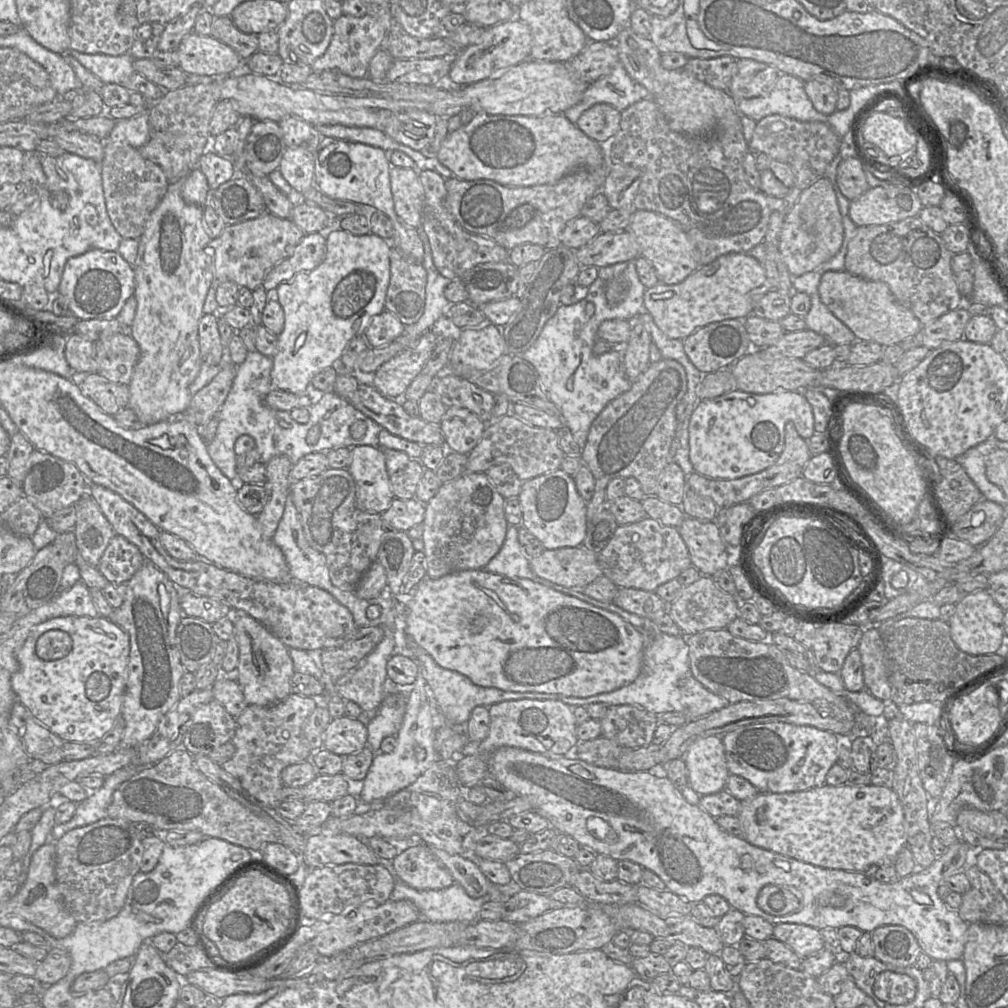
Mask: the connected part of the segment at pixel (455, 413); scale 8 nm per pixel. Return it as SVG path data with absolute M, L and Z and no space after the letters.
M448 407L439 426L446 450L468 455L479 442L486 423L466 408Z

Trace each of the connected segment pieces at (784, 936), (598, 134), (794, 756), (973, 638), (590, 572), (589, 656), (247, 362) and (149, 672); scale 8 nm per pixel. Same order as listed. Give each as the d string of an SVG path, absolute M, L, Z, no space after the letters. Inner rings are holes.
M775 924L773 937L788 946L801 960L824 949L820 931L808 925Z
M597 103L585 110L576 127L588 138L604 144L619 128L620 112L608 104Z
M767 722L738 727L722 736L730 774L738 775L755 786L759 793L804 791L825 783L829 769L837 763L841 738L813 726L785 722Z
M989 590L968 593L956 605L950 618L951 637L956 646L963 652L978 656L994 654L1002 644L1004 610L996 603Z
M582 545L545 549L540 556L530 559L530 567L540 578L578 592L603 575L598 555Z
M481 569L453 572L436 580L428 578L422 580L405 606L403 632L413 639L440 667L464 675L477 686L497 688L506 692L552 693L576 698L609 693L632 683L642 671L645 649L645 637L642 630L637 629L617 614L597 608L578 598L526 578L508 578Z
M248 351L246 359L237 366L236 376L227 398L217 416L219 420L215 438L207 444L207 451L214 464L229 479L238 476L235 441L241 435L249 435L255 440L255 449L260 455L260 462L266 465L273 457L285 455L292 465L307 454L327 452L332 449L353 448L356 446L378 446L380 425L357 410L345 399L332 390L318 393L309 407L309 420L305 424L294 421L288 411L274 410L264 403L268 393L274 388L271 383L273 360L258 351ZM355 421L364 421L366 431L362 438L353 439L349 428Z
M146 560L127 582L123 604L108 618L122 627L130 639L121 713L125 728L120 748L142 746L155 732L162 717L181 698L179 683L186 670L176 647L176 630L184 615L179 604L180 591L160 569Z

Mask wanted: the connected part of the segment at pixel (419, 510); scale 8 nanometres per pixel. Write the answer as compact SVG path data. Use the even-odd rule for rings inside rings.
M394 498L389 508L381 513L386 530L404 531L423 522L425 504L416 498L402 500Z

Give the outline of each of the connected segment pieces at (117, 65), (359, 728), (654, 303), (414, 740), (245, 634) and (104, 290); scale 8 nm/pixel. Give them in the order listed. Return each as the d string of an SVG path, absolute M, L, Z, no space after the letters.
M74 49L68 53L104 84L119 84L135 72L134 58L129 54L111 56L105 54L86 54Z
M344 715L331 719L323 734L322 748L341 757L358 753L366 746L366 725Z
M728 253L713 262L698 267L683 281L668 285L658 282L646 288L643 311L649 313L655 325L669 338L683 340L699 328L727 319L746 318L756 302L773 288L763 265L747 253Z
M417 666L417 675L416 675L415 681L412 684L408 684L408 685L413 685L414 687L412 689L412 692L407 695L406 709L405 709L405 713L403 716L403 720L402 720L402 723L401 723L401 726L400 726L398 732L395 735L396 746L395 746L394 750L390 753L374 754L372 763L371 763L371 765L368 769L368 772L367 772L365 778L363 779L362 783L360 783L359 786L357 784L353 784L353 788L352 788L351 792L357 796L359 803L371 804L371 803L383 801L388 796L390 796L390 795L406 788L410 784L412 784L419 776L421 776L433 764L434 761L436 761L438 759L438 753L435 749L435 733L438 728L440 728L446 724L446 719L445 719L444 715L440 712L438 707L436 706L436 704L430 694L430 689L429 689L428 685L426 684L426 681L422 675L422 670L418 666Z
M233 612L233 636L238 643L238 664L236 682L243 692L248 705L270 706L291 694L290 680L294 675L294 666L286 647L258 621L244 612Z
M91 249L67 260L58 293L68 302L78 320L111 320L118 316L126 300L134 295L135 273L118 251Z

